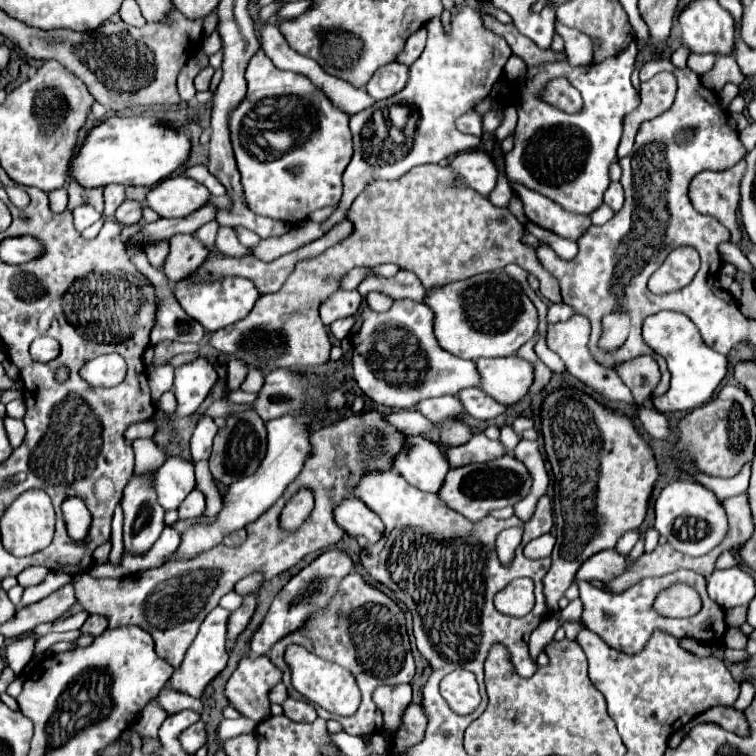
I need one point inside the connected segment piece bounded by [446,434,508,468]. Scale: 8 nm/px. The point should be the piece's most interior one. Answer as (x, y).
(479, 448)

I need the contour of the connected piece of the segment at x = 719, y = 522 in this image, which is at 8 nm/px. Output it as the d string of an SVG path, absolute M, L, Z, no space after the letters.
M676 480L668 484L656 500L654 528L668 540L668 544L686 556L704 556L716 548L728 532L728 518L722 502L714 492L692 480Z

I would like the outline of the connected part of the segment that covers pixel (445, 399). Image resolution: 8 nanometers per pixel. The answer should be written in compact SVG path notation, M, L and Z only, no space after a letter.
M442 396L442 398L430 398L430 400L422 400L416 406L428 420L440 424L446 420L456 420L462 418L466 412L460 404L460 400L456 396Z

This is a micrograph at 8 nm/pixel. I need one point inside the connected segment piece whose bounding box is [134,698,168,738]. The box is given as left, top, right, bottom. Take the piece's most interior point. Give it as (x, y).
(150, 718)

